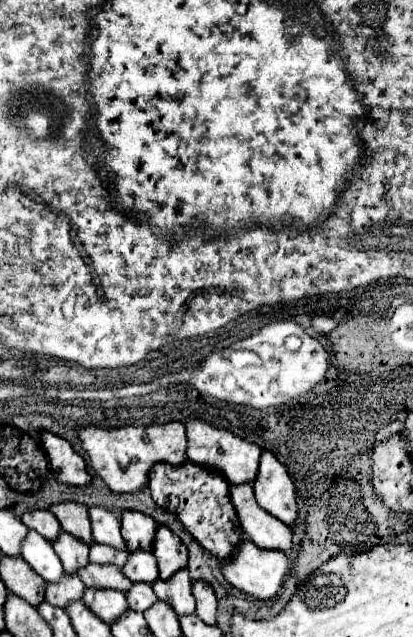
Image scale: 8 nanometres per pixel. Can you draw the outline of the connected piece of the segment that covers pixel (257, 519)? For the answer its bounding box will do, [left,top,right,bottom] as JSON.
[231,484,293,552]

